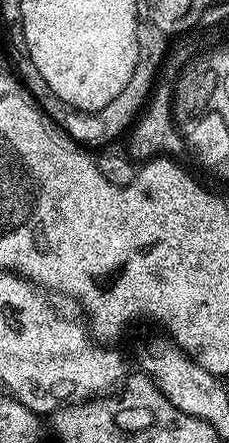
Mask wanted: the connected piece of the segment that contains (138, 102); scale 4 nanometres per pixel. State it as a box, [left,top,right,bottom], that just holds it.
[16,17,170,146]

